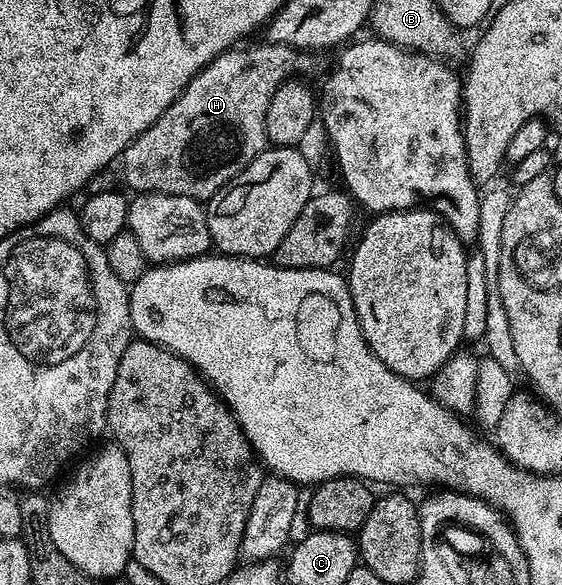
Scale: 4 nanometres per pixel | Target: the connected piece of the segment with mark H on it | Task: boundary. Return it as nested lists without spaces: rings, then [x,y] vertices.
[[[261,42],[255,48],[246,48],[243,52],[239,50],[231,50],[221,52],[210,64],[205,64],[198,73],[191,78],[188,86],[176,98],[176,102],[172,102],[172,106],[168,106],[168,110],[164,110],[164,114],[160,114],[160,118],[156,118],[156,122],[152,122],[152,126],[148,126],[148,130],[144,130],[137,138],[122,151],[120,157],[120,176],[131,188],[131,193],[141,194],[144,192],[163,192],[164,194],[176,194],[177,196],[187,196],[199,202],[209,201],[210,197],[223,191],[226,185],[230,183],[234,177],[241,172],[257,158],[261,152],[265,152],[268,144],[264,139],[266,131],[266,111],[268,110],[268,102],[272,102],[272,94],[276,94],[276,90],[286,80],[291,78],[302,78],[314,68],[314,60],[309,51],[293,48],[291,44],[272,44],[269,42]]]

